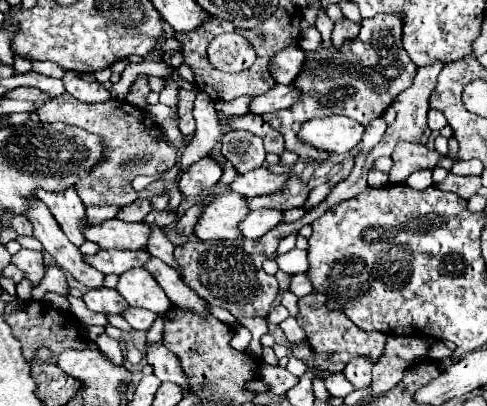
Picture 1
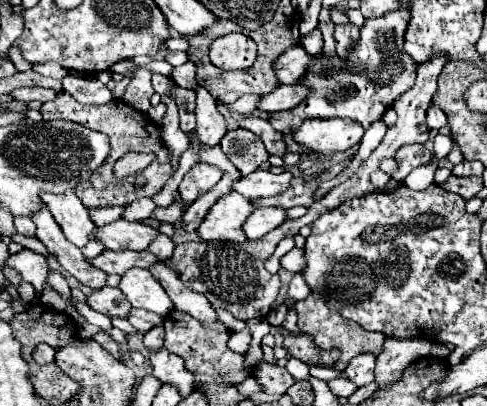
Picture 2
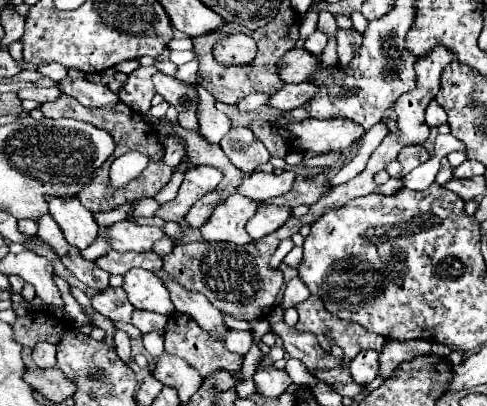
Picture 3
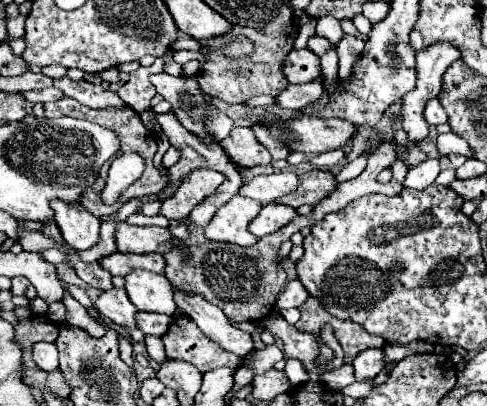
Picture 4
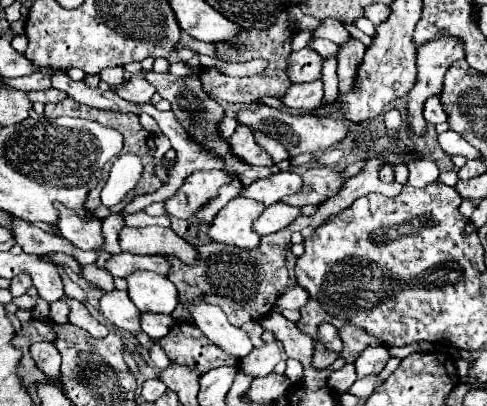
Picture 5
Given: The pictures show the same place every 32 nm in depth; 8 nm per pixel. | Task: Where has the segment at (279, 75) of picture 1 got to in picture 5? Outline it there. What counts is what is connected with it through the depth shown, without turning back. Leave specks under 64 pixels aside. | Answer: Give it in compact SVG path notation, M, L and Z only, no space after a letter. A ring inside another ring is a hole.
M302 48L290 54L286 72L292 82L314 82L322 76L322 64L324 58L316 50Z

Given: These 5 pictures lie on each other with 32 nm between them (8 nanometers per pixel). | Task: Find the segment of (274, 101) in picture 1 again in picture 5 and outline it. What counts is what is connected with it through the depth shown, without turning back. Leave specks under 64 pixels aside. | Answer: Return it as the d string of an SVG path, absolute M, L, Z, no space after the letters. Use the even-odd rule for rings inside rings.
M322 80L306 82L306 84L292 84L292 88L288 88L288 92L284 94L282 102L290 108L314 110L322 104L322 92L324 92Z

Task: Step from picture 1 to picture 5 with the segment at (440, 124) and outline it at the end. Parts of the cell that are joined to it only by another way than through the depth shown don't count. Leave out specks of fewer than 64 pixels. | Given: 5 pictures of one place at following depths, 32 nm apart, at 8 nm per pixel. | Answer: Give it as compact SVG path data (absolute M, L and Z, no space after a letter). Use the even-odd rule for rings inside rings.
M434 94L426 100L424 104L424 118L432 124L440 124L440 122L446 122L446 112L440 104L440 94Z

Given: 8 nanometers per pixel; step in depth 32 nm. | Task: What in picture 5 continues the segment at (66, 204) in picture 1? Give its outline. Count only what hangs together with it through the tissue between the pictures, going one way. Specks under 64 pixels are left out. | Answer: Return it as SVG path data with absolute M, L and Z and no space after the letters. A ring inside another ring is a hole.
M60 208L58 228L60 228L60 234L68 238L74 246L82 250L98 250L100 252L96 260L98 268L104 268L104 264L112 258L110 252L100 250L104 246L104 236L102 236L102 222L98 218L80 220L76 212L68 212L68 208Z

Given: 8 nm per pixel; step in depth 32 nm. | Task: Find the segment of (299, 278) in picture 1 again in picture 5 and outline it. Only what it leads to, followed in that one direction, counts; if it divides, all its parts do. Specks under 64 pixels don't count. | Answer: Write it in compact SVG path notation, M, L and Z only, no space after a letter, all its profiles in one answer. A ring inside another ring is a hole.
M296 284L296 286L292 286L286 294L280 296L278 306L280 306L280 308L290 308L290 310L300 310L306 302L308 302L308 294Z

